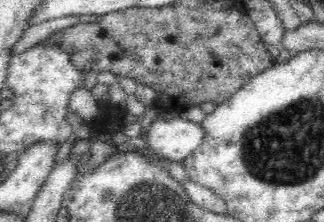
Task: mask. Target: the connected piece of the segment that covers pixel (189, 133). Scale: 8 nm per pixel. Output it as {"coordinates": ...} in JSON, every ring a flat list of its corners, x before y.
{"coordinates":[[162,110,151,123,145,142,147,151,170,161,181,162,197,150,205,138,201,123,184,119,178,110]]}

